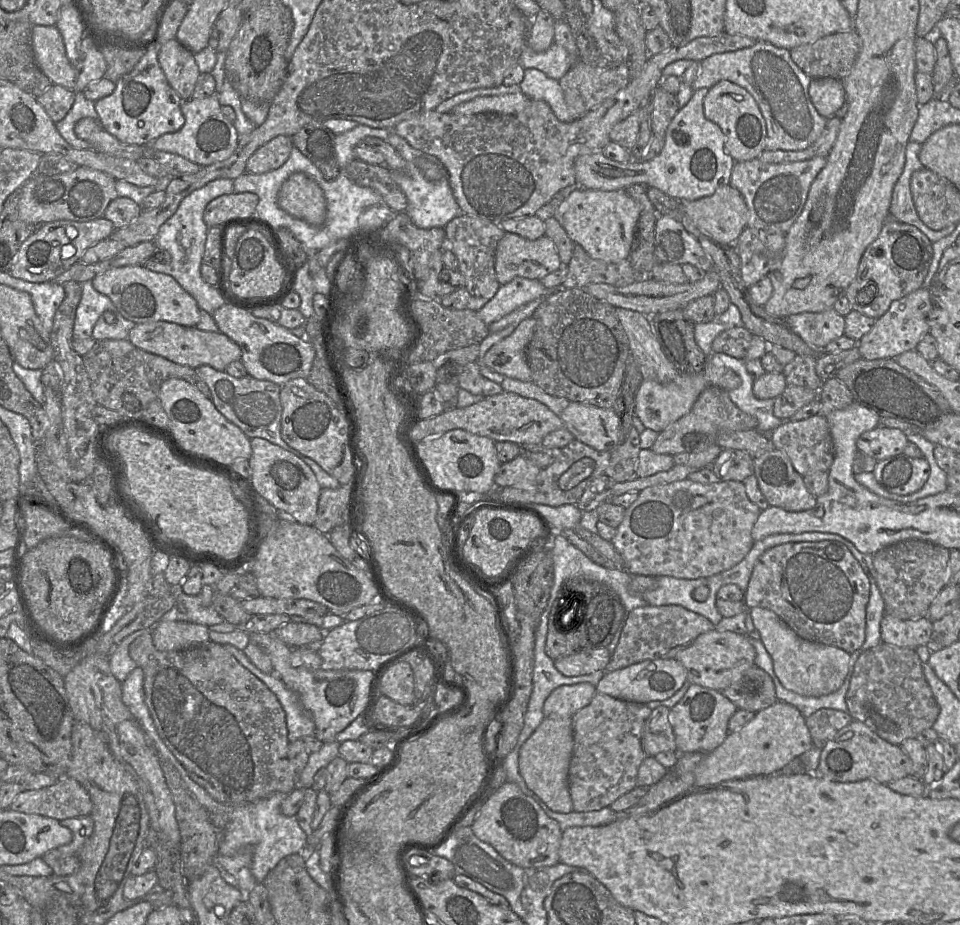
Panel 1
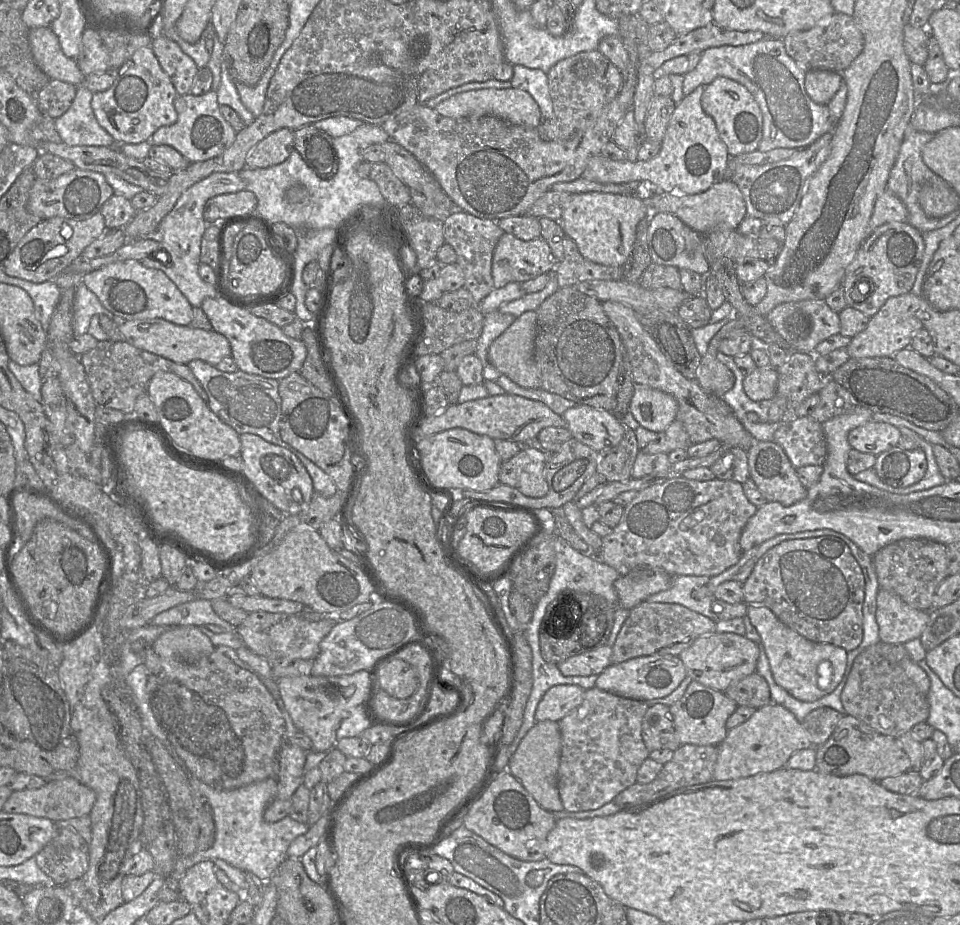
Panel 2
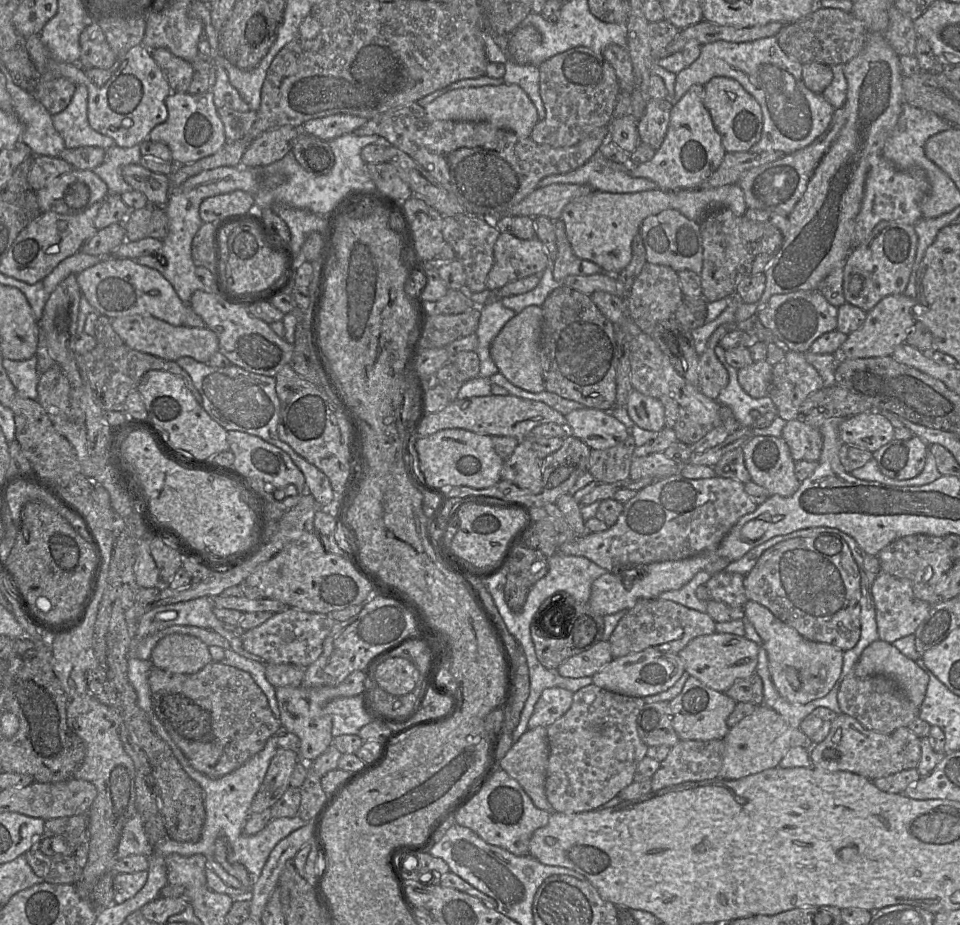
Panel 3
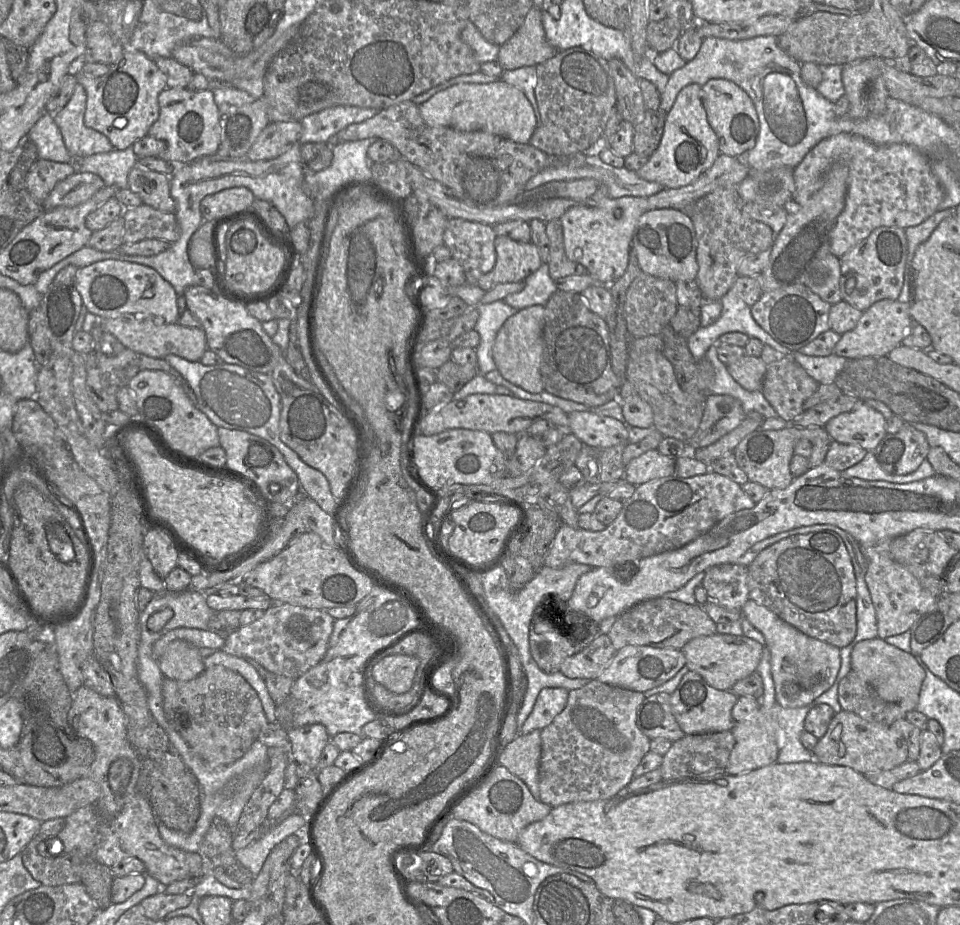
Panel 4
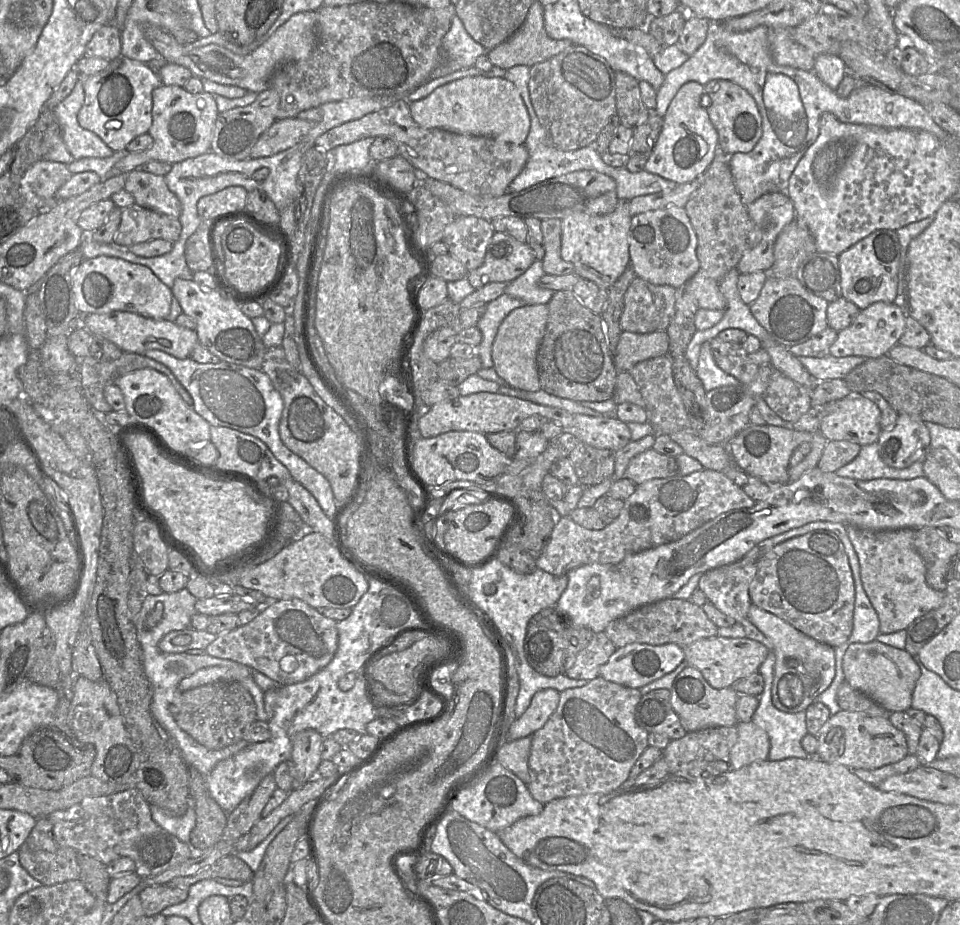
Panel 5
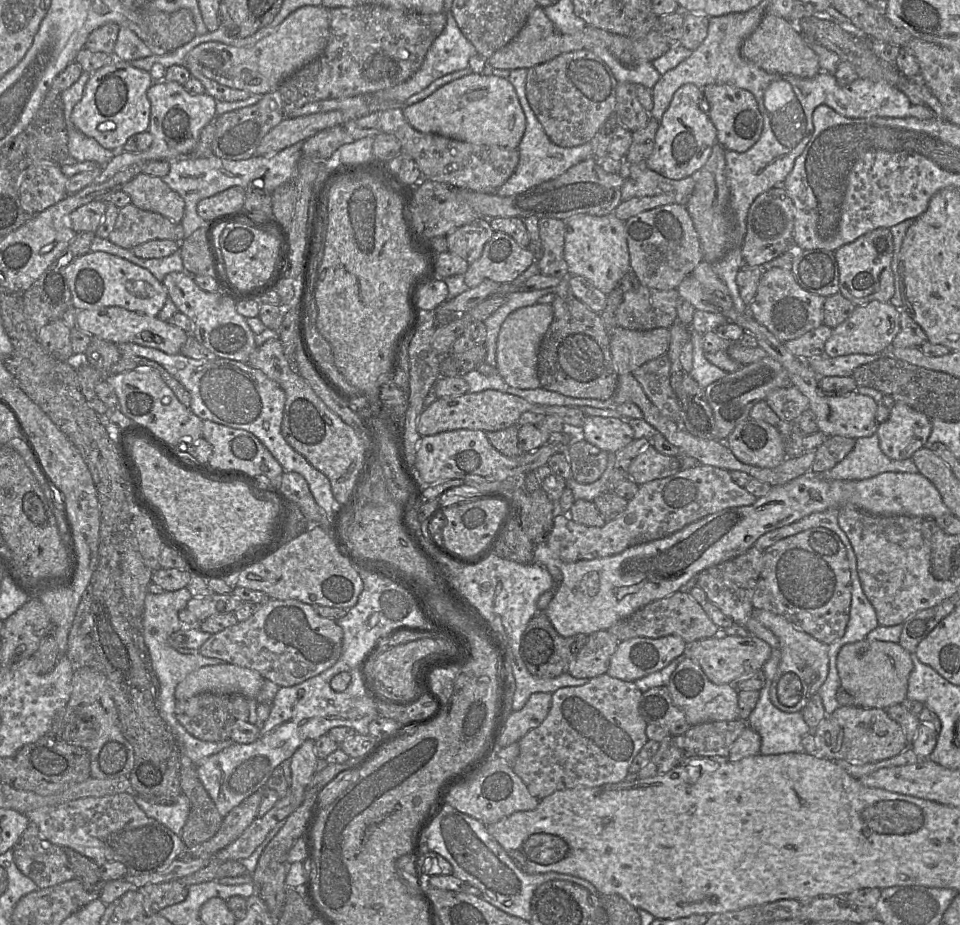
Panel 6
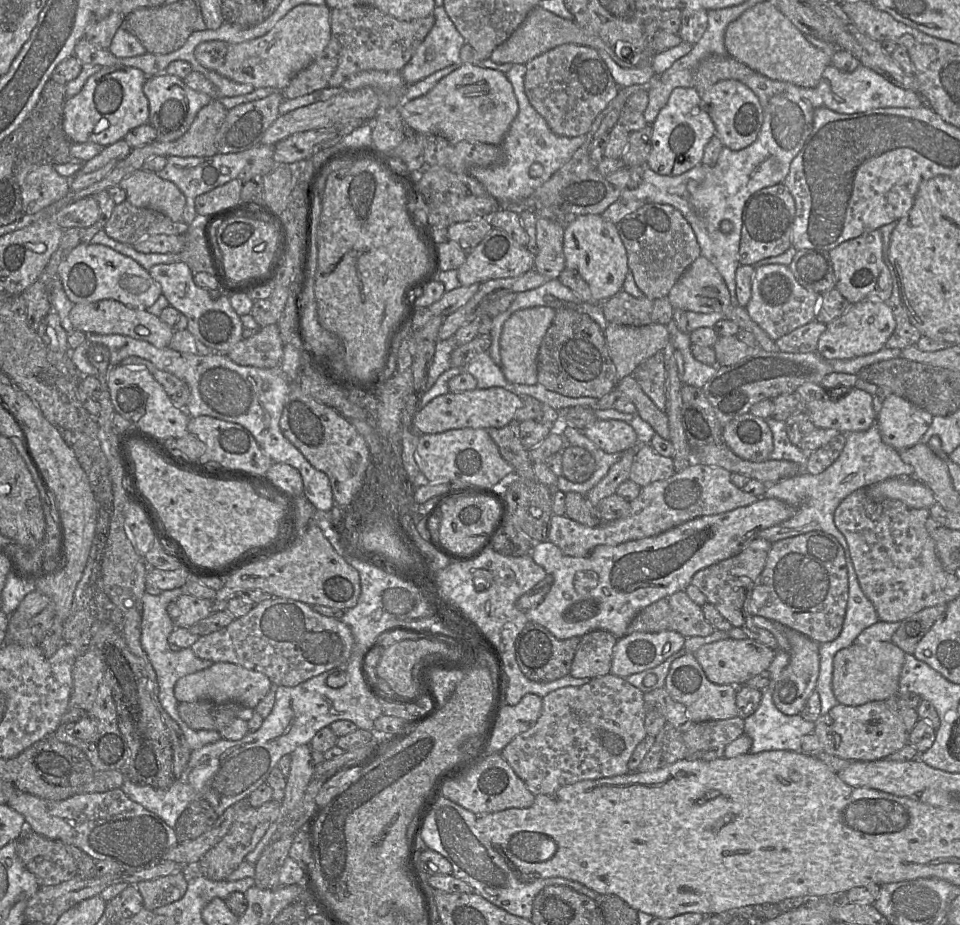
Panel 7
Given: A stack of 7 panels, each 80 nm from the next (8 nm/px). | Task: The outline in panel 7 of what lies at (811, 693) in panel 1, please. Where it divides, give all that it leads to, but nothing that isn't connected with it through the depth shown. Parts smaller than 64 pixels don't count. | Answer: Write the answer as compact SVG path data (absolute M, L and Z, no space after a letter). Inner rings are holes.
M783 628L783 631L789 642L790 660L774 685L772 699L780 712L793 716L802 711L816 688L820 667L819 643L794 629Z

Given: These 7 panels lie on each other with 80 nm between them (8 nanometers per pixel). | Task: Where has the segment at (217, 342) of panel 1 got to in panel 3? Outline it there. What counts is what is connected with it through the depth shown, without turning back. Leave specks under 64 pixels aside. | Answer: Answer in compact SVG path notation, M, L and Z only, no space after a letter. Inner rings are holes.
M142 315L113 318L111 325L125 345L168 361L176 361L181 357L191 357L200 363L207 363L219 348L217 335L207 327L173 326L155 317Z

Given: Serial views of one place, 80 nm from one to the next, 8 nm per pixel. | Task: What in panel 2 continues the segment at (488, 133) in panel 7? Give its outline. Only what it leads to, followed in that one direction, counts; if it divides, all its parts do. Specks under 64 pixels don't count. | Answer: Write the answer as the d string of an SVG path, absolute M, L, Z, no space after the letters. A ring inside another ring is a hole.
M513 87L506 89L488 88L458 93L440 102L435 110L440 115L449 118L493 115L511 124L527 128L537 128L542 121L540 108L533 97L527 91Z

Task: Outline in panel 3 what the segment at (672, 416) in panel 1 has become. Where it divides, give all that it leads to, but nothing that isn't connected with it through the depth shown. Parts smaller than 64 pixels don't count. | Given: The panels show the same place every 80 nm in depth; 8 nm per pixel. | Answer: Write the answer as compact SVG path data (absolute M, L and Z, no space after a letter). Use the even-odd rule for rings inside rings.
M632 389L626 403L629 417L640 428L659 432L665 427L663 404L656 398Z

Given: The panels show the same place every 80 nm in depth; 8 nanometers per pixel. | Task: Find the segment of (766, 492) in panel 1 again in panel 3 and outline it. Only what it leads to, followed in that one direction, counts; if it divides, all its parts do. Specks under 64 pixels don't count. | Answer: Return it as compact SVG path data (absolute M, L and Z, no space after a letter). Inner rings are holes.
M755 435L741 448L744 463L751 480L766 488L770 495L788 497L798 490L801 482L795 476L795 461L793 460L787 443L782 437Z

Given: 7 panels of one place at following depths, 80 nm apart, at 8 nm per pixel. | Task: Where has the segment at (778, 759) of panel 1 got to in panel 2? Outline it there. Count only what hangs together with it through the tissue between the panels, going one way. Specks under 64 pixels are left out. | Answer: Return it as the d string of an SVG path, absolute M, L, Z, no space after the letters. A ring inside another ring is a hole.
M769 703L756 709L748 720L727 731L726 737L718 745L718 757L712 778L716 781L724 781L746 778L764 772L773 772L785 767L794 752L809 747L812 747L812 742L802 723L797 721L795 716L784 706Z

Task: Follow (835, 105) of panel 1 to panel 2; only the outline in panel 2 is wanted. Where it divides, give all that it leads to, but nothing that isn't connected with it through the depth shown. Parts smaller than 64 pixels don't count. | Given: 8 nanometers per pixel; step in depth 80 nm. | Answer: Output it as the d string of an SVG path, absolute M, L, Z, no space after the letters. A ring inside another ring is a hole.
M810 69L805 75L805 89L816 103L827 105L838 91L842 74L824 69Z

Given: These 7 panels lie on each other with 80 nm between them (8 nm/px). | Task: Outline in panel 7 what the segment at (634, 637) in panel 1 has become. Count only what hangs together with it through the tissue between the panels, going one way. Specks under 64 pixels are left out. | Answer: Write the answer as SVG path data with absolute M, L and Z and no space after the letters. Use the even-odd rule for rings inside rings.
M677 591L663 597L640 611L630 622L626 634L636 632L656 633L661 631L675 631L685 638L693 636L708 636L715 628L705 619L702 607L693 602L685 591Z

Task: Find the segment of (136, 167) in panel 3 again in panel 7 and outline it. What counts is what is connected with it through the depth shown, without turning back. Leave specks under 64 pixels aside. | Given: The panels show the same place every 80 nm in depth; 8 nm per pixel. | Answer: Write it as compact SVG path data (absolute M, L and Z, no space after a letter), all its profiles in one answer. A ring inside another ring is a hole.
M141 168L122 179L118 186L126 192L126 200L132 205L161 212L174 222L183 221L186 197L173 182L164 180L156 173Z

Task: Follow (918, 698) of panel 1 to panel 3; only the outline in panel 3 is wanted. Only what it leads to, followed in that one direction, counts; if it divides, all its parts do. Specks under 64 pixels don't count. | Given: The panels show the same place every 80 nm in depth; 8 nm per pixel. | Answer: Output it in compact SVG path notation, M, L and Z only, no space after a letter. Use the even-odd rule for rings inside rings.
M858 663L842 681L837 699L842 713L855 718L866 729L882 734L892 734L919 717L919 707L900 691L894 680L883 675L866 674Z

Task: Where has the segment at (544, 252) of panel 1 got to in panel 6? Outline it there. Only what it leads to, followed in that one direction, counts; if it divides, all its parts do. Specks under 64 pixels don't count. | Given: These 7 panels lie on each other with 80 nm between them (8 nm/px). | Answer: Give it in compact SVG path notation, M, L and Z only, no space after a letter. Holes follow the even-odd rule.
M494 232L485 243L481 256L469 264L463 275L468 288L484 280L511 283L535 261L534 254L504 232Z

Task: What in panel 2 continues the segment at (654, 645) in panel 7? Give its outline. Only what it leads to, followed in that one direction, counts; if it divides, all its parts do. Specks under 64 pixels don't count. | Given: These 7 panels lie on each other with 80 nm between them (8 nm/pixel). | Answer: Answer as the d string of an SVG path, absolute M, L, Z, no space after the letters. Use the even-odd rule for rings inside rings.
M641 656L611 664L597 676L595 686L601 690L635 700L664 697L675 690L686 676L678 656Z

